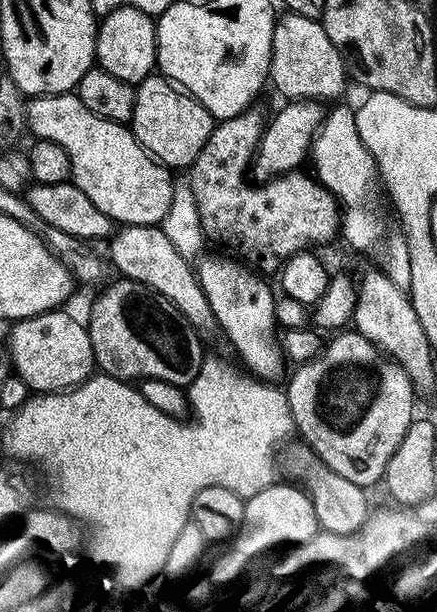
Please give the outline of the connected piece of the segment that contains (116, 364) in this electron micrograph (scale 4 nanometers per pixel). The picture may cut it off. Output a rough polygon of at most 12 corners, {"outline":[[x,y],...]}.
{"outline":[[119,277],[90,306],[97,369],[188,387],[203,339]]}

